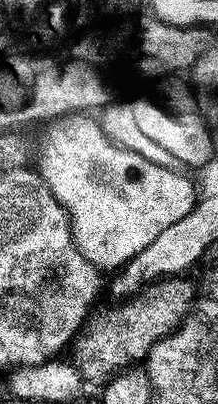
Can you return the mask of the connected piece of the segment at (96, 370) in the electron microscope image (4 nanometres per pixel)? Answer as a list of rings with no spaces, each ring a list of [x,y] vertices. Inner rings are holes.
[[[167,279],[143,290],[135,299],[129,300],[121,309],[108,315],[100,313],[87,322],[83,330],[84,345],[92,349],[96,361],[79,362],[78,368],[85,381],[103,387],[124,370],[147,362],[160,341],[165,341],[176,332],[198,304],[196,285],[188,279]]]

